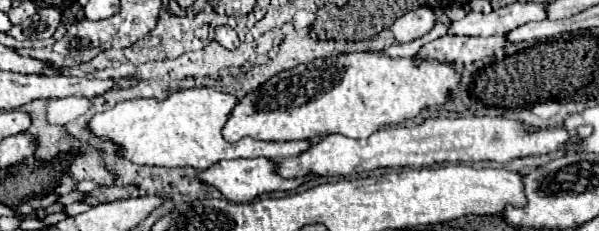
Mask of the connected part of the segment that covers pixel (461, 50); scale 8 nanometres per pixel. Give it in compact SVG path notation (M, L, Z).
M506 34L498 36L444 36L438 38L426 46L420 48L416 54L416 62L420 58L436 58L440 62L458 62L458 64L468 64L476 60L484 60L488 56L494 56L494 61L505 59L504 46L506 46Z

